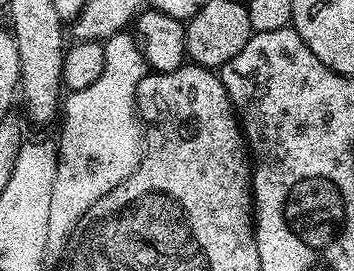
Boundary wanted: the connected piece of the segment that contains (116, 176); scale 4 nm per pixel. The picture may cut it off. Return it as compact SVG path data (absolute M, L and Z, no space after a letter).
M131 33L111 34L103 43L106 64L102 76L90 88L71 91L62 102L64 127L58 141L54 192L50 192L48 237L53 243L63 243L75 230L77 220L106 192L125 182L144 156L146 134L136 109L136 89L150 67Z

